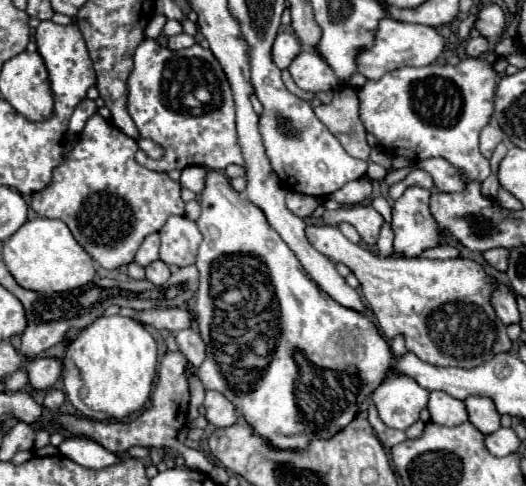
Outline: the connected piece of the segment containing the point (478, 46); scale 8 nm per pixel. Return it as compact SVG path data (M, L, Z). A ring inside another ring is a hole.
M478 36L478 38L470 38L468 44L466 44L466 54L472 56L472 58L480 58L488 52L488 40L484 36Z

